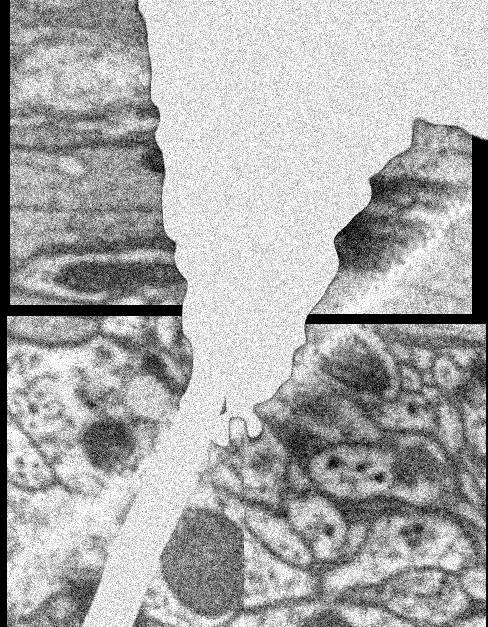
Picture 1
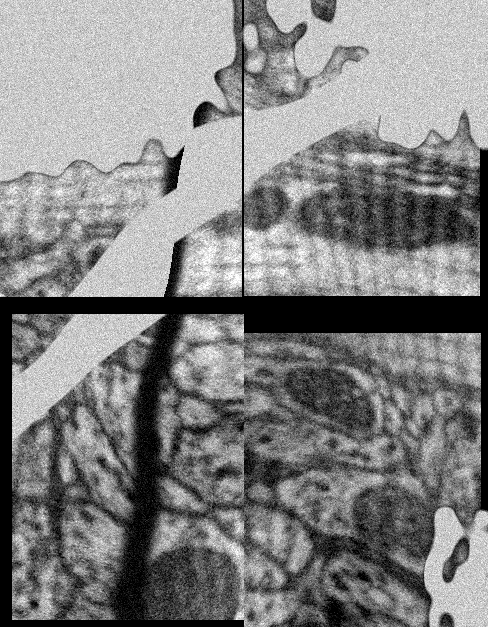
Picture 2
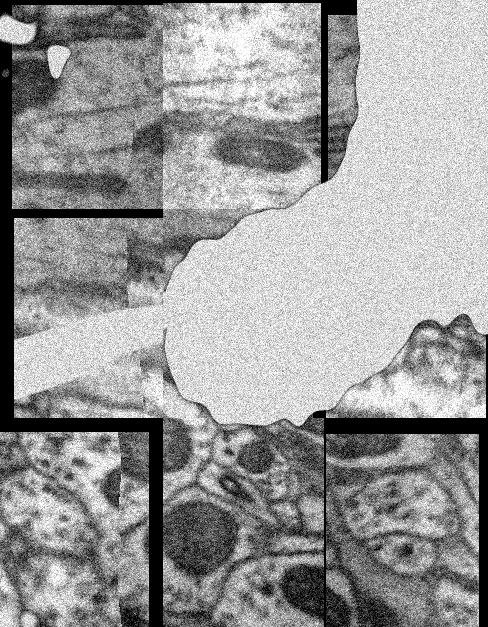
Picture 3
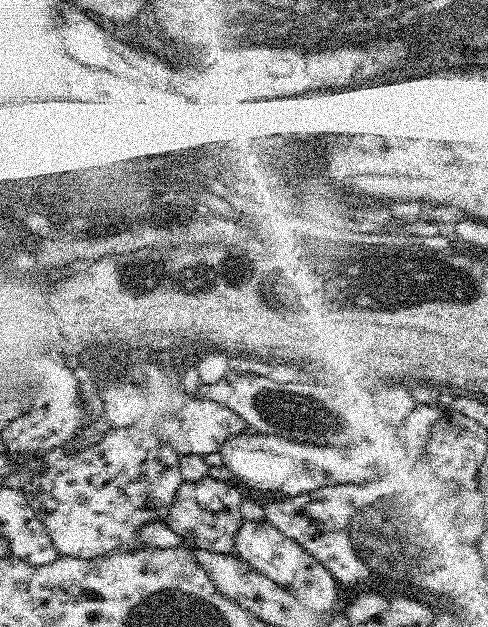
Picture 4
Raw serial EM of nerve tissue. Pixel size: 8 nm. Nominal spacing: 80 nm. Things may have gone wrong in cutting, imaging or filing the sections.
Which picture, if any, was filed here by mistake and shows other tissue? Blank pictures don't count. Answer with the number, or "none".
none

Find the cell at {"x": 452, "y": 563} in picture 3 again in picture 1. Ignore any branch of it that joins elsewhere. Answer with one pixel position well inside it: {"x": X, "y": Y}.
{"x": 477, "y": 580}

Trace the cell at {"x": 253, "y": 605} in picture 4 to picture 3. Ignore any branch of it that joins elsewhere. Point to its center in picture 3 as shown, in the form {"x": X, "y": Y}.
{"x": 288, "y": 511}

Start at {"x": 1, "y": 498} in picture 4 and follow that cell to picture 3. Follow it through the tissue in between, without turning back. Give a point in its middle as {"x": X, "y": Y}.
{"x": 44, "y": 514}

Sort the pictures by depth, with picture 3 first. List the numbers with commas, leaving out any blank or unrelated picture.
3, 1, 2, 4

